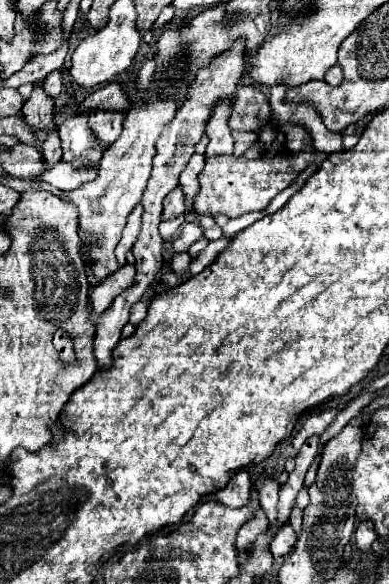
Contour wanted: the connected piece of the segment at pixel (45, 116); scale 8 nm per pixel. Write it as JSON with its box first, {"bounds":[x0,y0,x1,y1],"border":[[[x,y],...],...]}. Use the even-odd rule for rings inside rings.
{"bounds":[21,83,55,129],"border":[[[35,83],[31,97],[25,101],[21,115],[25,117],[29,127],[35,129],[55,129],[55,121],[53,121],[53,99],[43,91],[41,83]]]}

